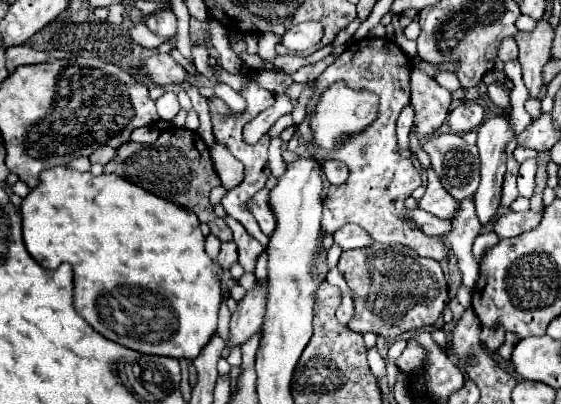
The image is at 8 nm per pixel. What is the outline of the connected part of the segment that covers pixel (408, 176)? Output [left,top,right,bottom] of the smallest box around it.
[298,38,448,260]

